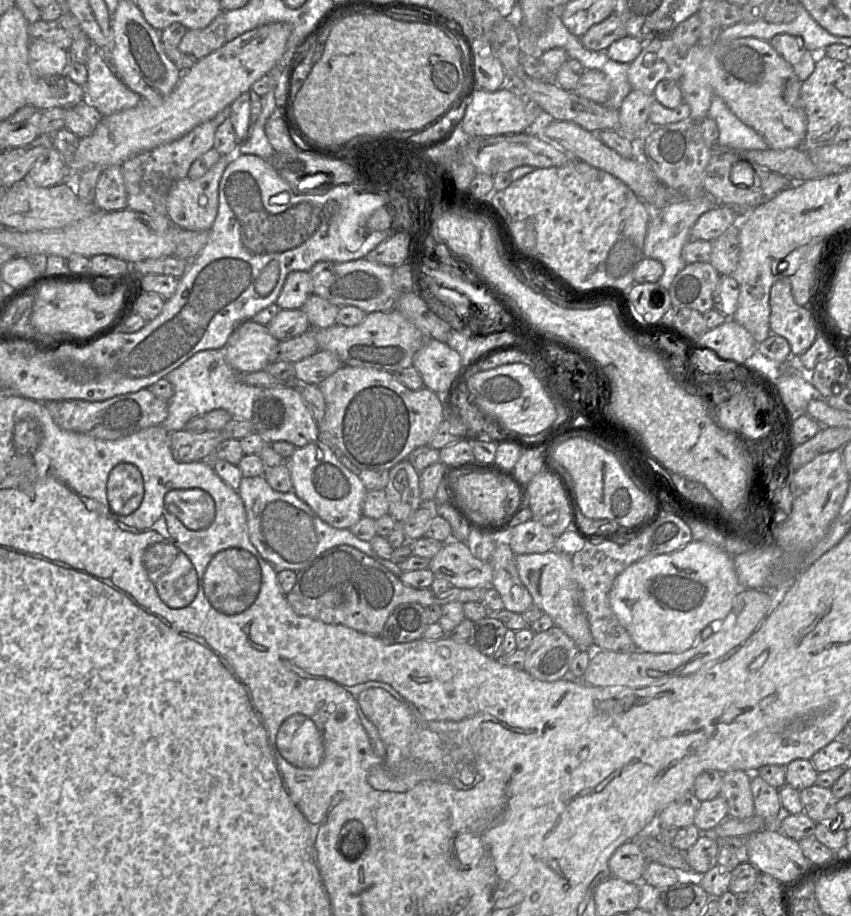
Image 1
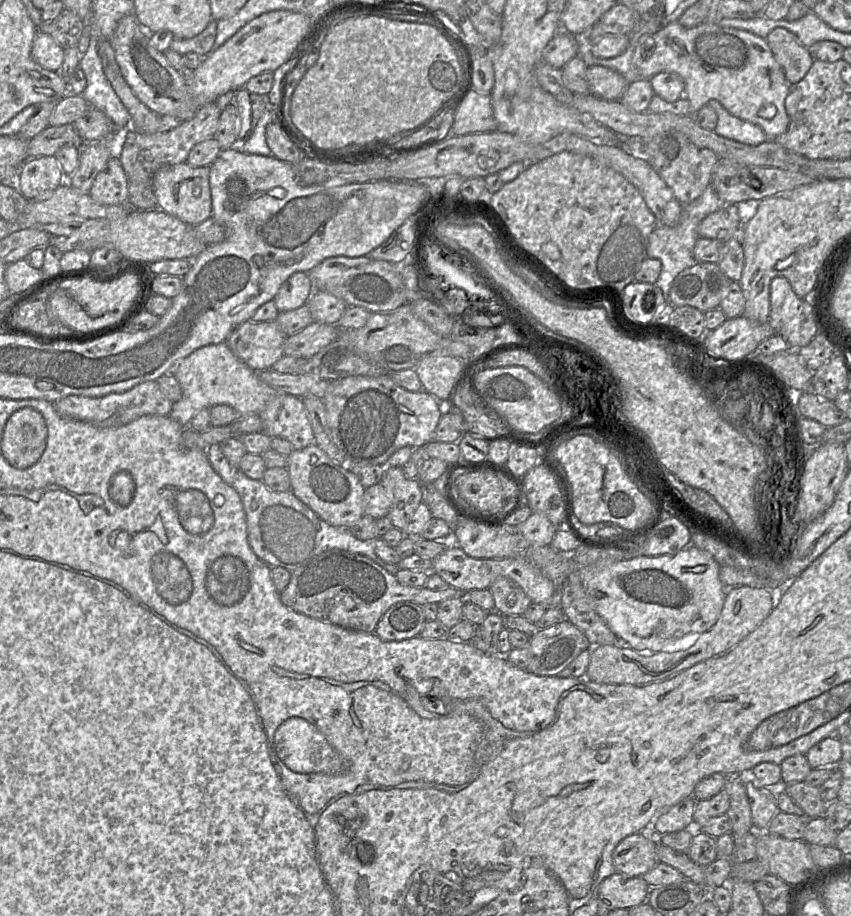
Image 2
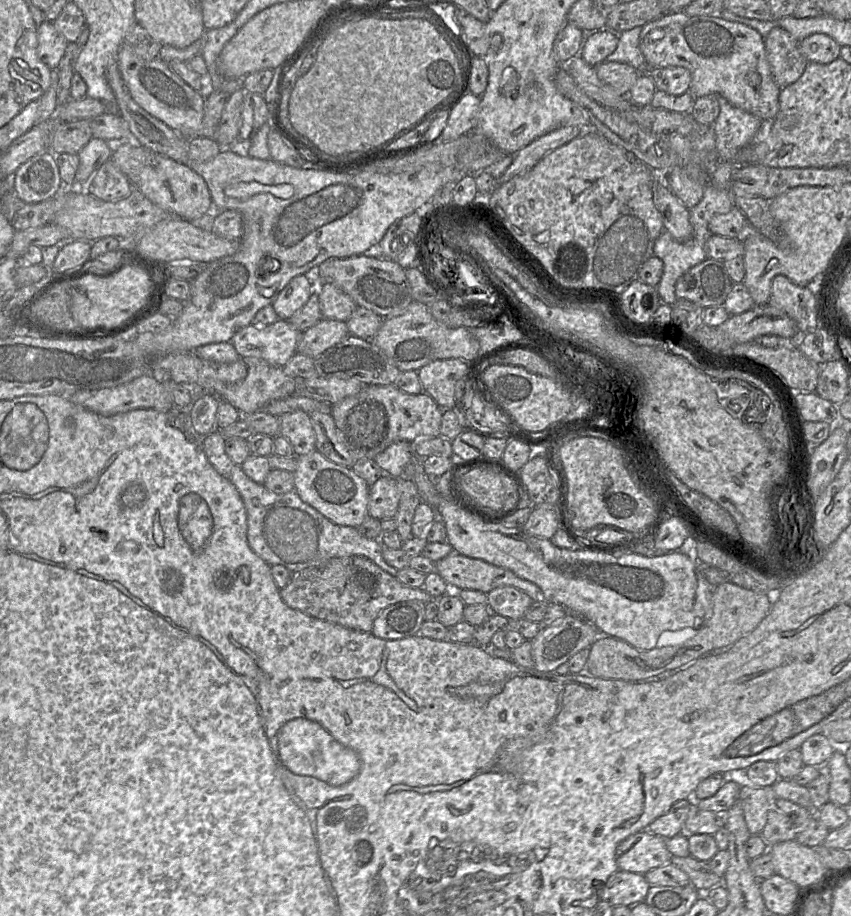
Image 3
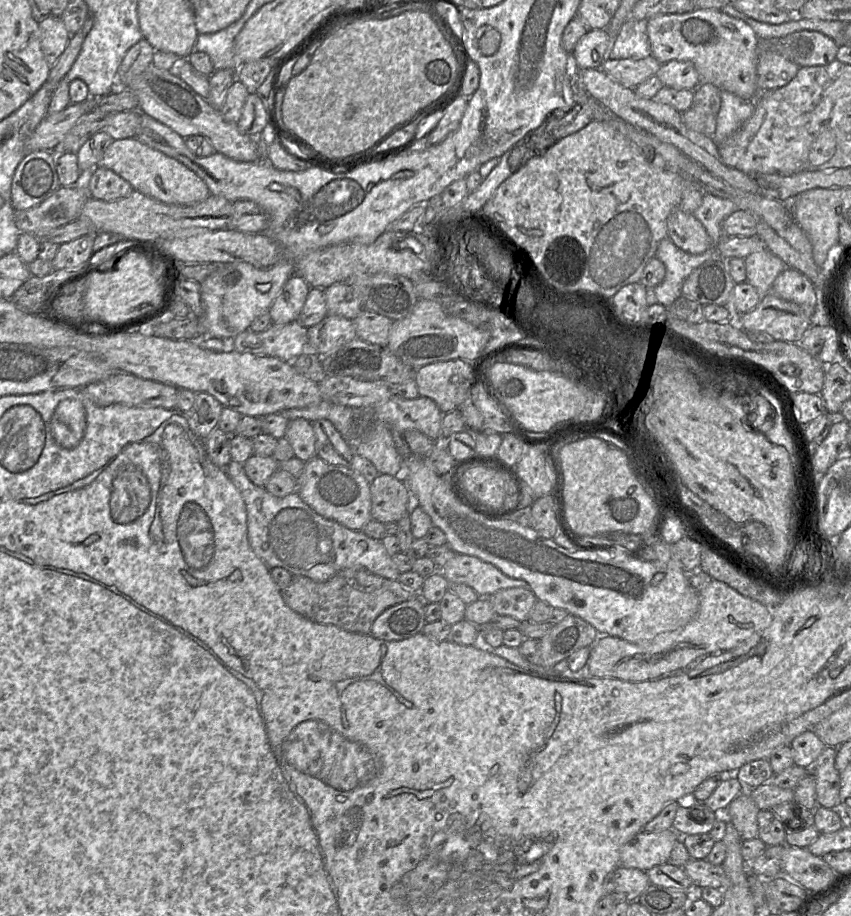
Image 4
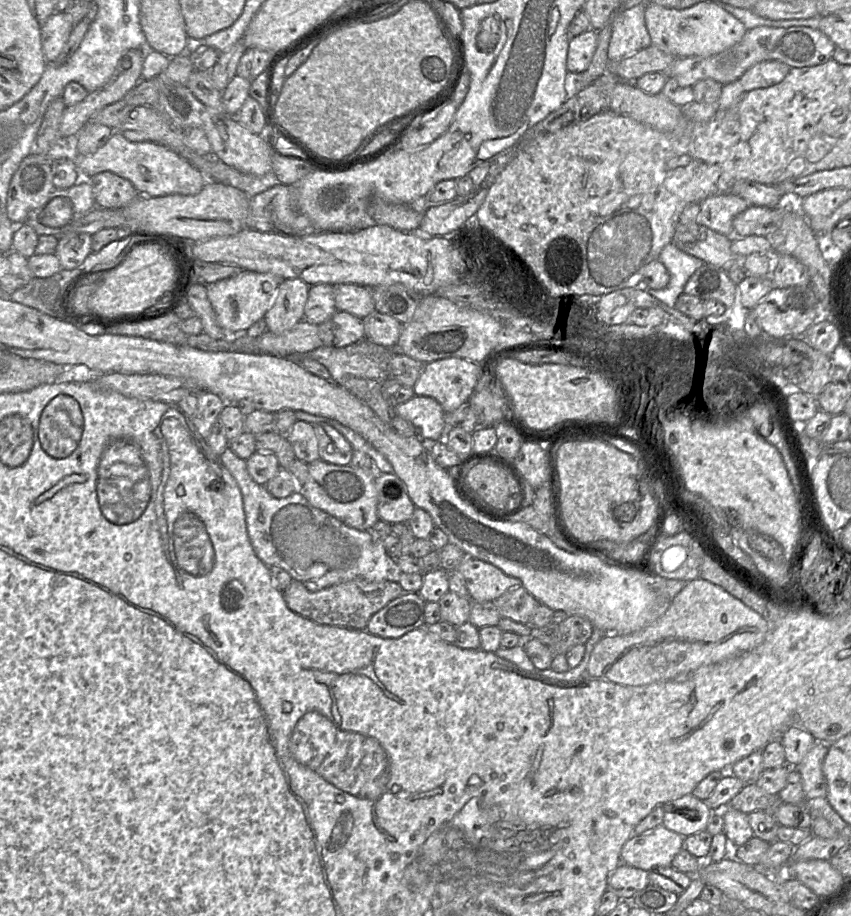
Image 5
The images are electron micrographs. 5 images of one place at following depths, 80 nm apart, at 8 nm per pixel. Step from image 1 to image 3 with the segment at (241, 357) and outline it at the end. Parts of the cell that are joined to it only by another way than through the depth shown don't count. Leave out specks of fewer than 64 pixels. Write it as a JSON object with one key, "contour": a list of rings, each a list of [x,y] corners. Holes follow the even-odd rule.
{"contour":[[[287,320],[260,326],[250,324],[238,330],[230,342],[240,357],[256,357],[283,367],[297,353],[298,331]]]}

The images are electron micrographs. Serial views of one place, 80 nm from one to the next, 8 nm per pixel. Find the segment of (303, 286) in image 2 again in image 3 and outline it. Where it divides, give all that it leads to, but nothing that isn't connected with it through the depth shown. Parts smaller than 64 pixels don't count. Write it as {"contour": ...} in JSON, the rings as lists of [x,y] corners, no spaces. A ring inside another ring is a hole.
{"contour":[[[311,275],[294,277],[278,294],[271,304],[278,318],[288,320],[300,309],[315,291],[315,281]]]}

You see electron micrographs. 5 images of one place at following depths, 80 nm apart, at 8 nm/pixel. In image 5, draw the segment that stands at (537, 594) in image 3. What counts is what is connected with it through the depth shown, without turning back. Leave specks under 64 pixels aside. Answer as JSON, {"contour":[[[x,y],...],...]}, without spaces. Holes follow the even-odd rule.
{"contour":[[[466,557],[453,571],[462,577],[473,602],[493,601],[504,592],[522,586],[520,579],[474,557]]]}

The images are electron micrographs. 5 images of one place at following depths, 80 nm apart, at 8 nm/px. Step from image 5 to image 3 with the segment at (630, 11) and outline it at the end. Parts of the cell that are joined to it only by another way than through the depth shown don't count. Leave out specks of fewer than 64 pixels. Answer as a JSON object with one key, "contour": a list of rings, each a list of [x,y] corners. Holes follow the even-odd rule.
{"contour":[[[641,26],[619,33],[617,48],[605,61],[626,63],[641,73],[649,73],[639,46],[641,33]]]}

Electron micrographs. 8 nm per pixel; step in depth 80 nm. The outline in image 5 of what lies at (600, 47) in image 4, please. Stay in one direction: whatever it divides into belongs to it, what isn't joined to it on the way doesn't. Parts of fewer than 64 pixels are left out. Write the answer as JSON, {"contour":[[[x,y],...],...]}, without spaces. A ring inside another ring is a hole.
{"contour":[[[593,29],[569,39],[567,52],[567,71],[581,73],[591,63],[598,41],[598,32]]]}

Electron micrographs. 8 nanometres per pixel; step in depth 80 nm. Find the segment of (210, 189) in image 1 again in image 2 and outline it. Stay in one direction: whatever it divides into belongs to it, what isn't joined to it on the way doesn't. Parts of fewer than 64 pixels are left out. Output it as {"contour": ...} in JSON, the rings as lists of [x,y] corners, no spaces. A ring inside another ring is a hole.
{"contour":[[[187,163],[166,165],[153,176],[153,188],[158,209],[178,218],[189,226],[196,226],[212,215],[212,200],[209,184],[210,167],[193,168]]]}

